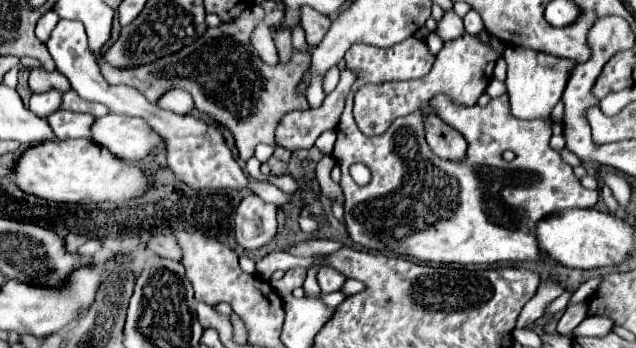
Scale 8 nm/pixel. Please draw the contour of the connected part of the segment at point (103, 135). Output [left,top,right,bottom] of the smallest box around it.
[92,113,162,161]

